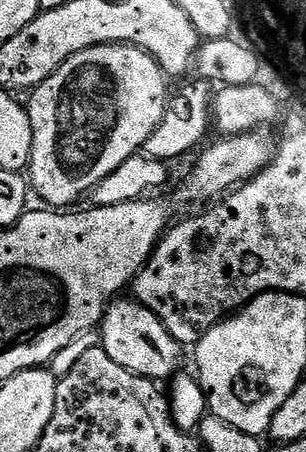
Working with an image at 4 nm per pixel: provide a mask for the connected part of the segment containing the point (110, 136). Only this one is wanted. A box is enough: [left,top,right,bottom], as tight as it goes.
[26,43,169,208]

